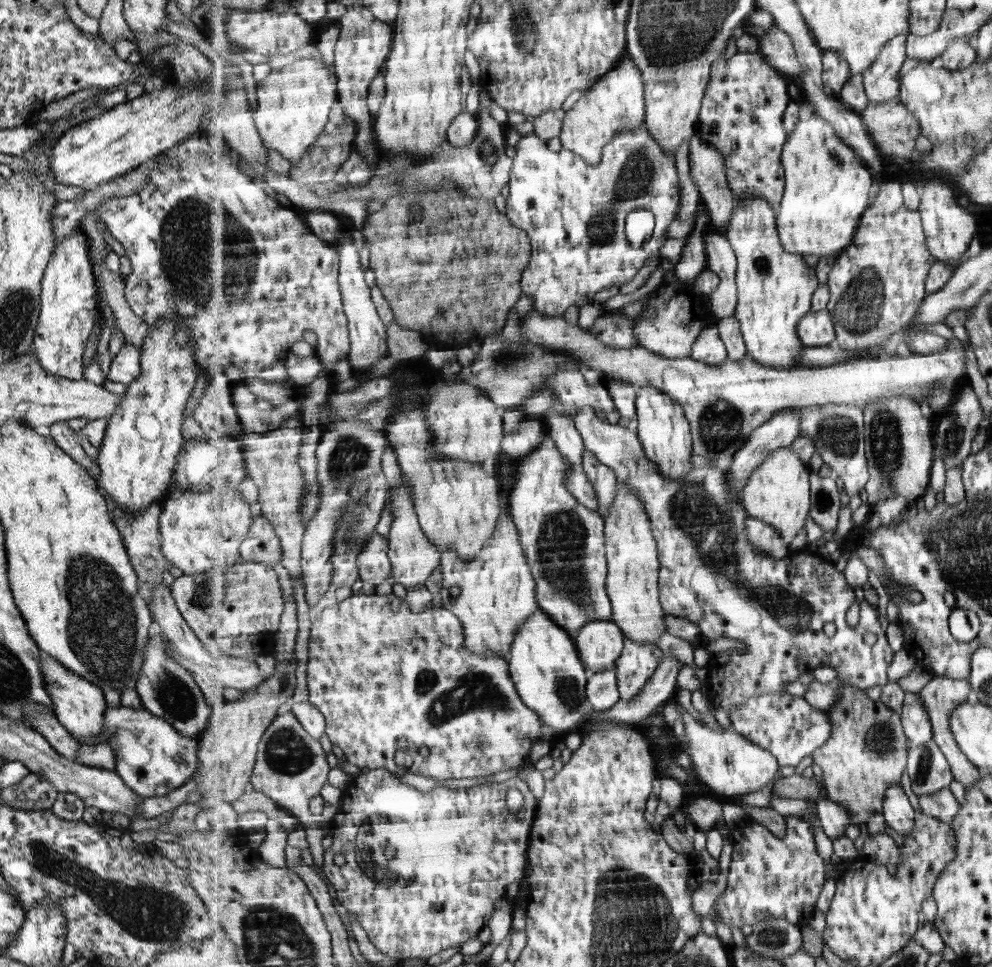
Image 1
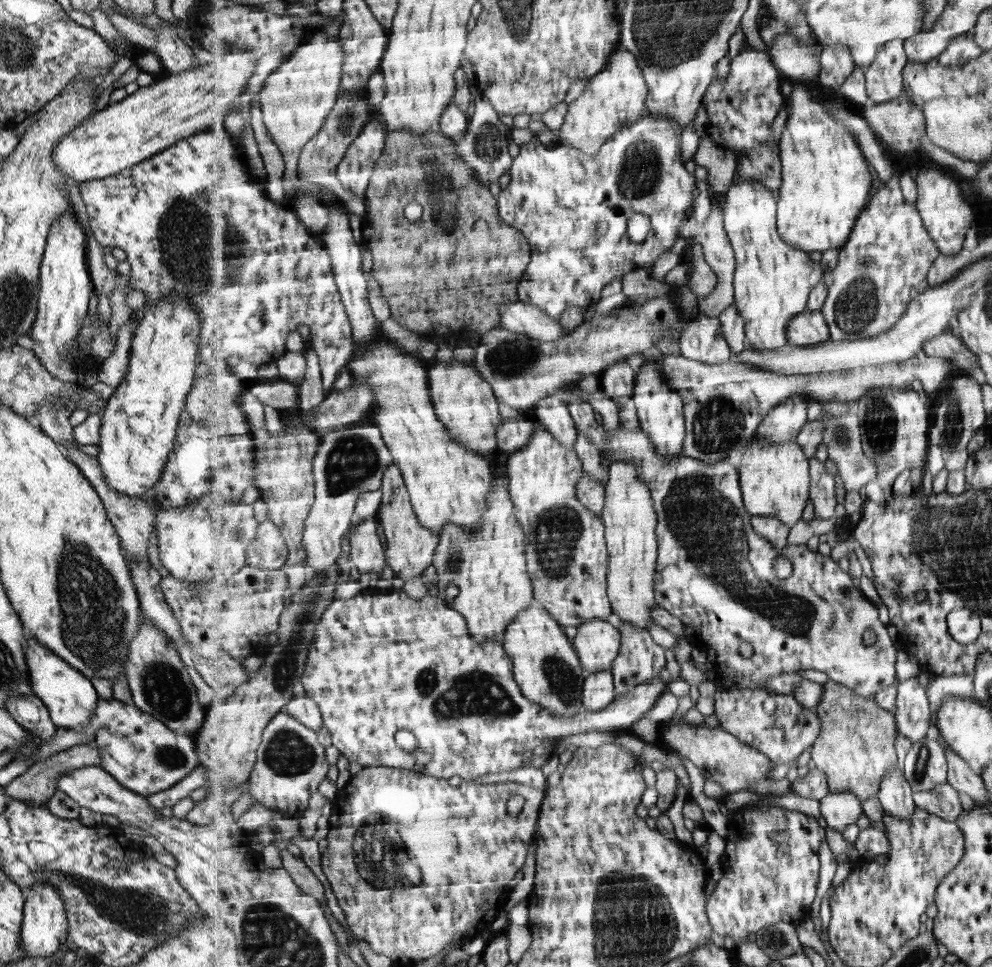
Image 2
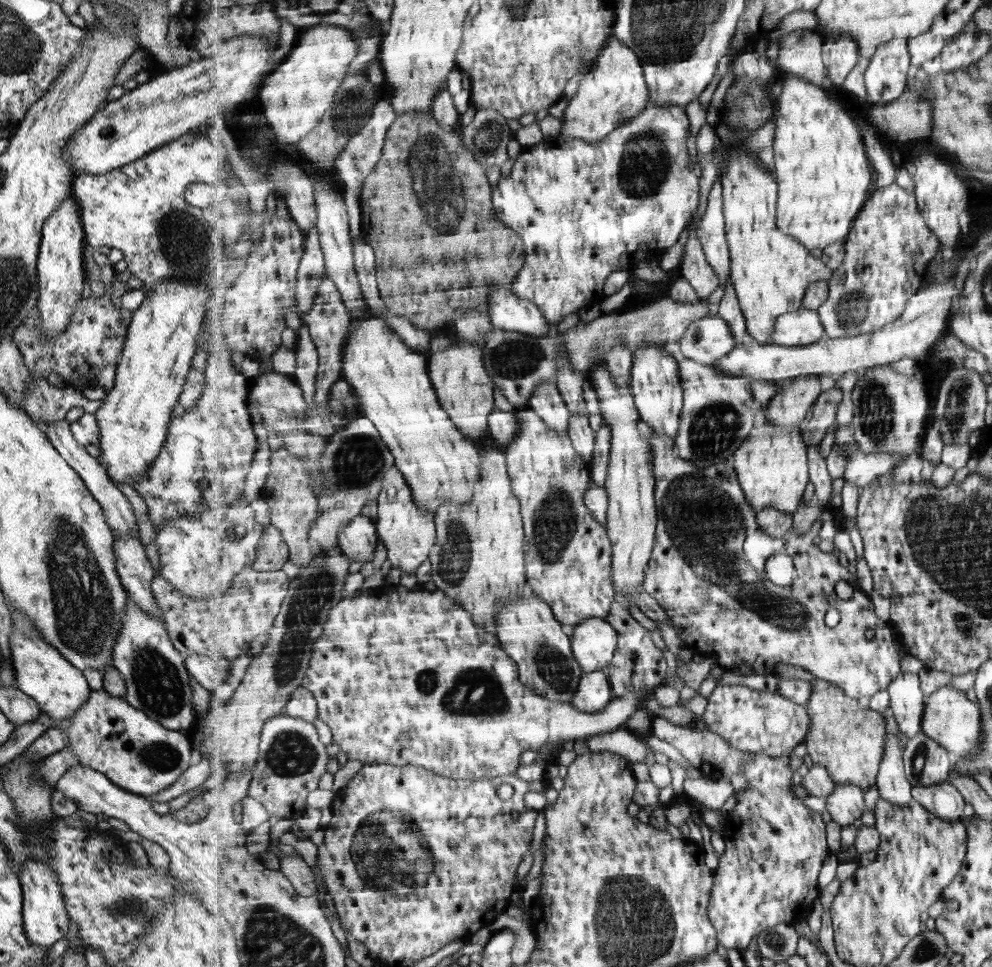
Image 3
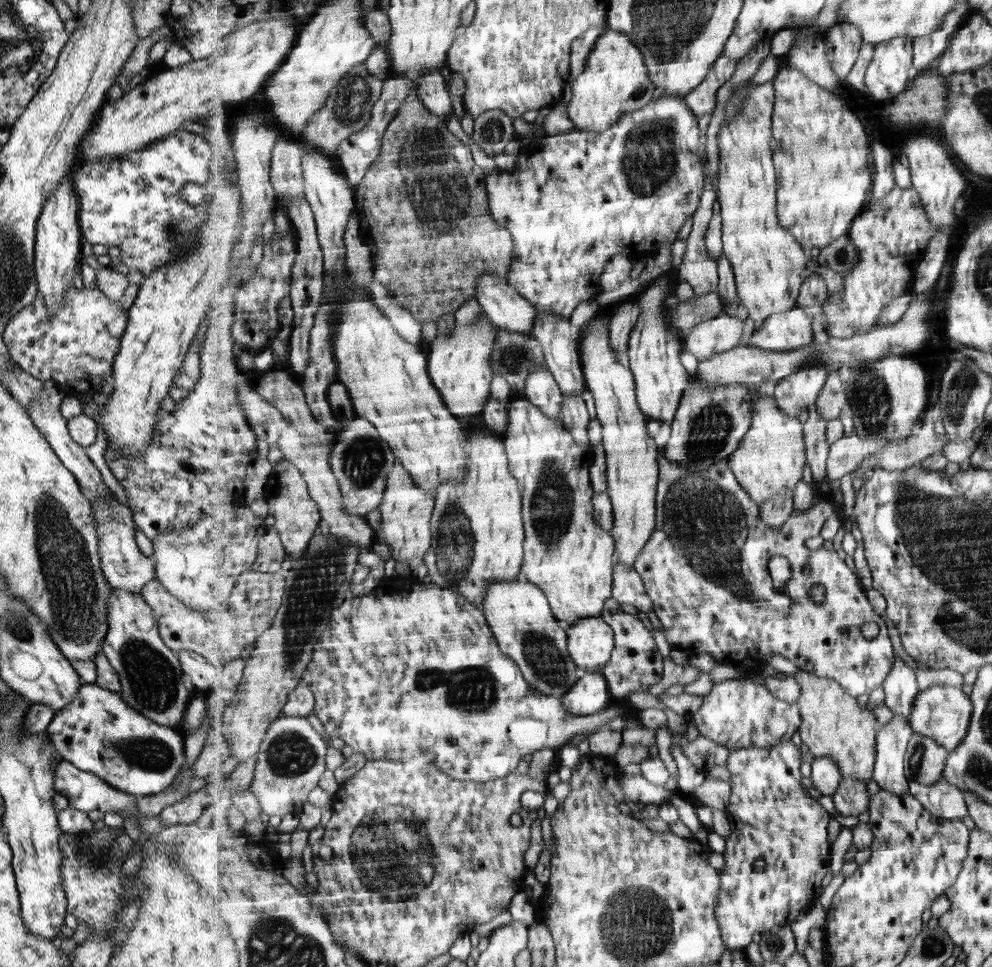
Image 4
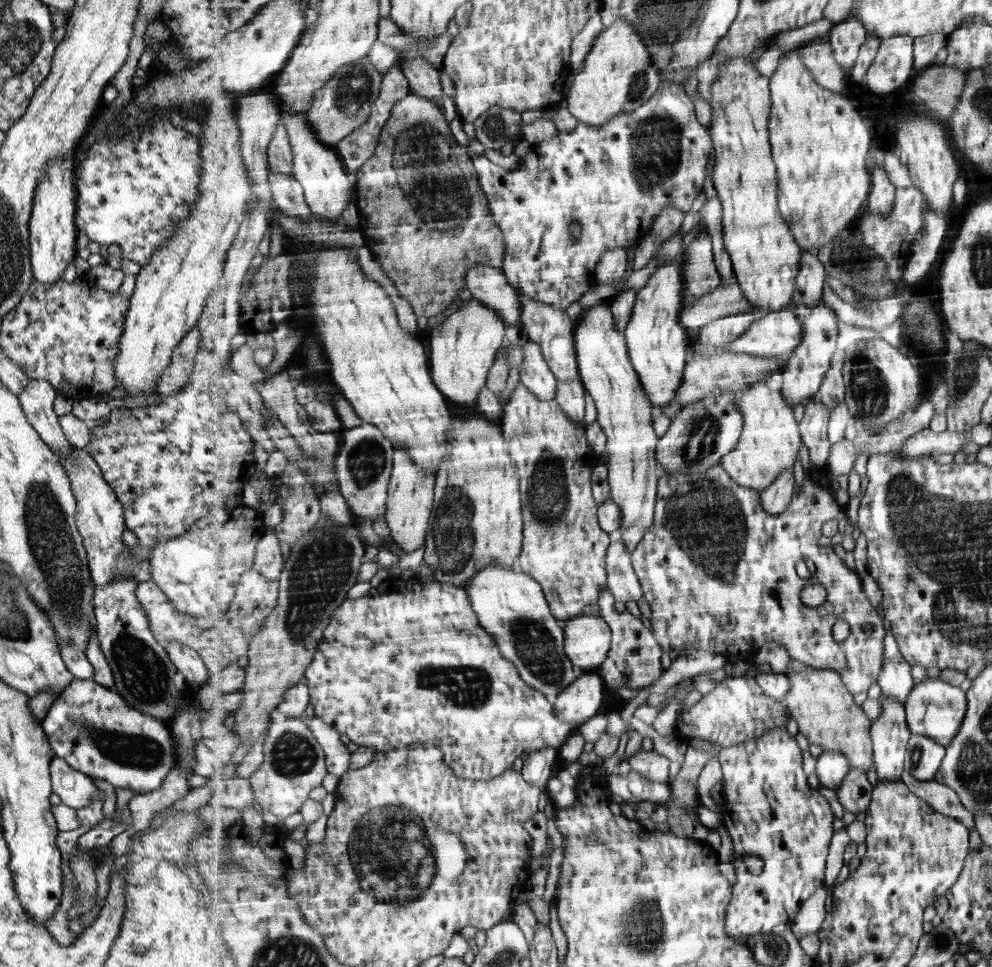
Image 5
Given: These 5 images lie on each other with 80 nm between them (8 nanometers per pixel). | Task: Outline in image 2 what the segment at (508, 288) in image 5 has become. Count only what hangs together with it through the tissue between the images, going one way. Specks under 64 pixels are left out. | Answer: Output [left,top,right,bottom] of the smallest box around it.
[500,301,569,341]

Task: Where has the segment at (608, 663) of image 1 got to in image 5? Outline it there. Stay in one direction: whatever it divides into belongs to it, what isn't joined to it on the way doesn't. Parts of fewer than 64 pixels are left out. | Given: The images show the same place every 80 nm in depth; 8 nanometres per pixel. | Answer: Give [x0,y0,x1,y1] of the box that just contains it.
[565,614,612,672]

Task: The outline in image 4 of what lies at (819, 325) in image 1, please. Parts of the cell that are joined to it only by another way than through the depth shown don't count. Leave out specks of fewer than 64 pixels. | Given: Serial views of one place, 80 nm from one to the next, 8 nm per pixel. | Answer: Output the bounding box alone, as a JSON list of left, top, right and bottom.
[748,306,815,351]

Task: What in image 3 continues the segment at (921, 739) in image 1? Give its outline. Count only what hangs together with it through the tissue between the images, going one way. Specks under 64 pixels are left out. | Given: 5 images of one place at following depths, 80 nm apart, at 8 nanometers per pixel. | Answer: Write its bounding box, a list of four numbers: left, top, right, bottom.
[888,673,925,738]

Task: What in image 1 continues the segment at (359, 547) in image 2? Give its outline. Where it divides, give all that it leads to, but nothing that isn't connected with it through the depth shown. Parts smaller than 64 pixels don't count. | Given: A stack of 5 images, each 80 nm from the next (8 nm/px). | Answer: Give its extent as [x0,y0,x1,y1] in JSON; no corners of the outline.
[358,534,393,586]

